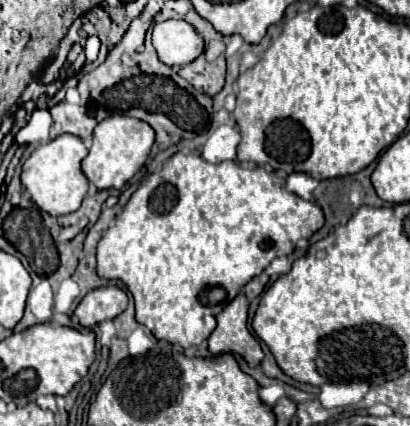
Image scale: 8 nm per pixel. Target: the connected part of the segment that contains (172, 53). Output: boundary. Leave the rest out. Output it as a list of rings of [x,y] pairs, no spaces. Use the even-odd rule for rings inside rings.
[[[170,19],[154,25],[152,45],[168,67],[184,67],[202,53],[202,37],[186,21]]]

